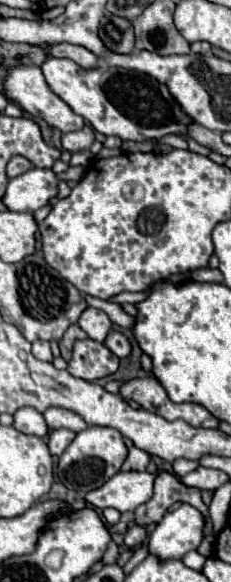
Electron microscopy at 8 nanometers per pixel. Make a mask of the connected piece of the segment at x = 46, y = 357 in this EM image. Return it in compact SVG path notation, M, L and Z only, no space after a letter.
M36 340L32 342L32 354L38 358L38 360L44 360L44 362L52 362L52 352L50 352L50 344L46 340Z

